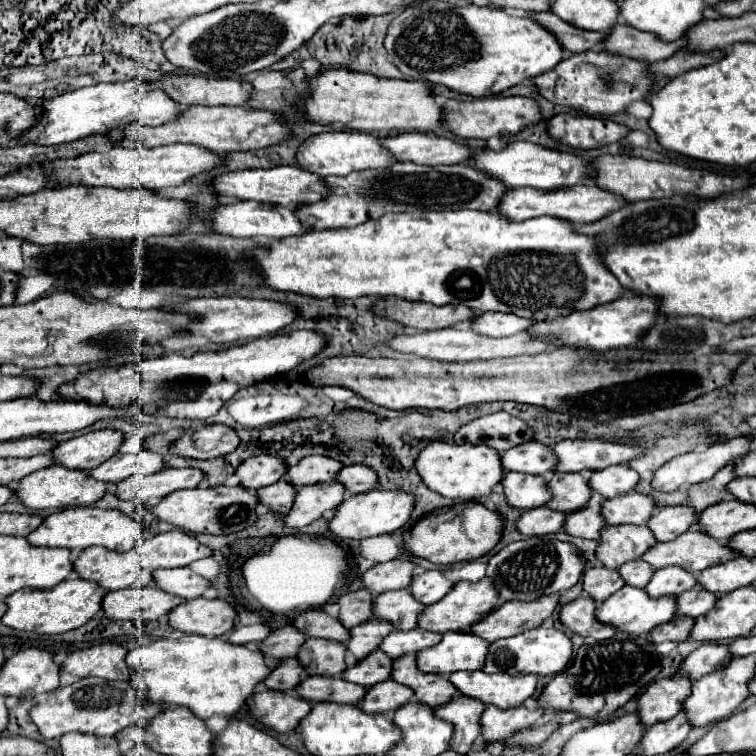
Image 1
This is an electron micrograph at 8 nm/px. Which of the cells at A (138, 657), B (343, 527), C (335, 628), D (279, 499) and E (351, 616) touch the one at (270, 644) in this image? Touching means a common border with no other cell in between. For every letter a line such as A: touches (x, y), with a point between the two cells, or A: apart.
A: touches (263, 654)
B: apart
C: touches (299, 629)
D: apart
E: apart

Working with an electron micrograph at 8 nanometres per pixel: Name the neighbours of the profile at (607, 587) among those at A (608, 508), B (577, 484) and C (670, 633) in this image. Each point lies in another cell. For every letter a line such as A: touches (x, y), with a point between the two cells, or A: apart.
A: apart
B: apart
C: apart

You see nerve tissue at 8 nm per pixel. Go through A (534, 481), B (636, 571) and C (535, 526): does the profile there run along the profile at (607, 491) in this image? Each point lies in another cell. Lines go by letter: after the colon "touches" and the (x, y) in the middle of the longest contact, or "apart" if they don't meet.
A: apart
B: apart
C: apart

